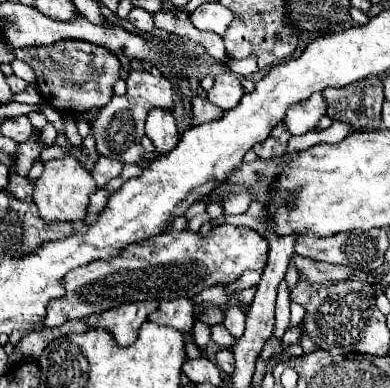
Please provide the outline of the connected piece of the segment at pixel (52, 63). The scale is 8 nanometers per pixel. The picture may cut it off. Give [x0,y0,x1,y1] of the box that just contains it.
[16,41,120,113]

